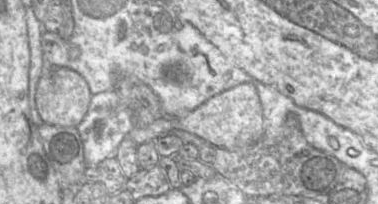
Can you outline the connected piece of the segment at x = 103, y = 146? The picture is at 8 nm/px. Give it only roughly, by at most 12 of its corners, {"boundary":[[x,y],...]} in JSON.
{"boundary":[[115,90],[92,95],[76,126],[86,167],[115,157],[135,113]]}

